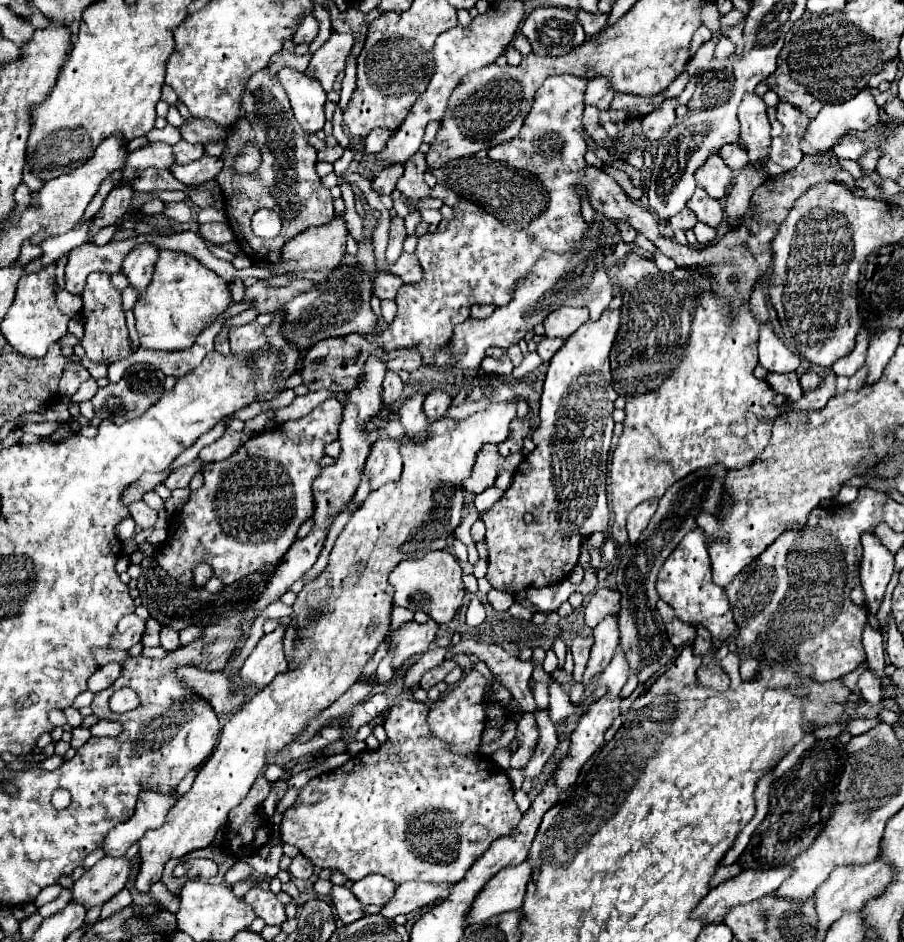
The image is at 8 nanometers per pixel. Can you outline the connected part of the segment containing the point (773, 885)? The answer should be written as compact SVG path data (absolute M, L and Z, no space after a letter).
M778 866L772 870L744 870L736 878L708 892L702 904L694 908L694 920L702 920L704 926L724 922L726 912L730 912L732 906L748 904L752 900L760 900L770 892L776 892L788 876L788 866Z

